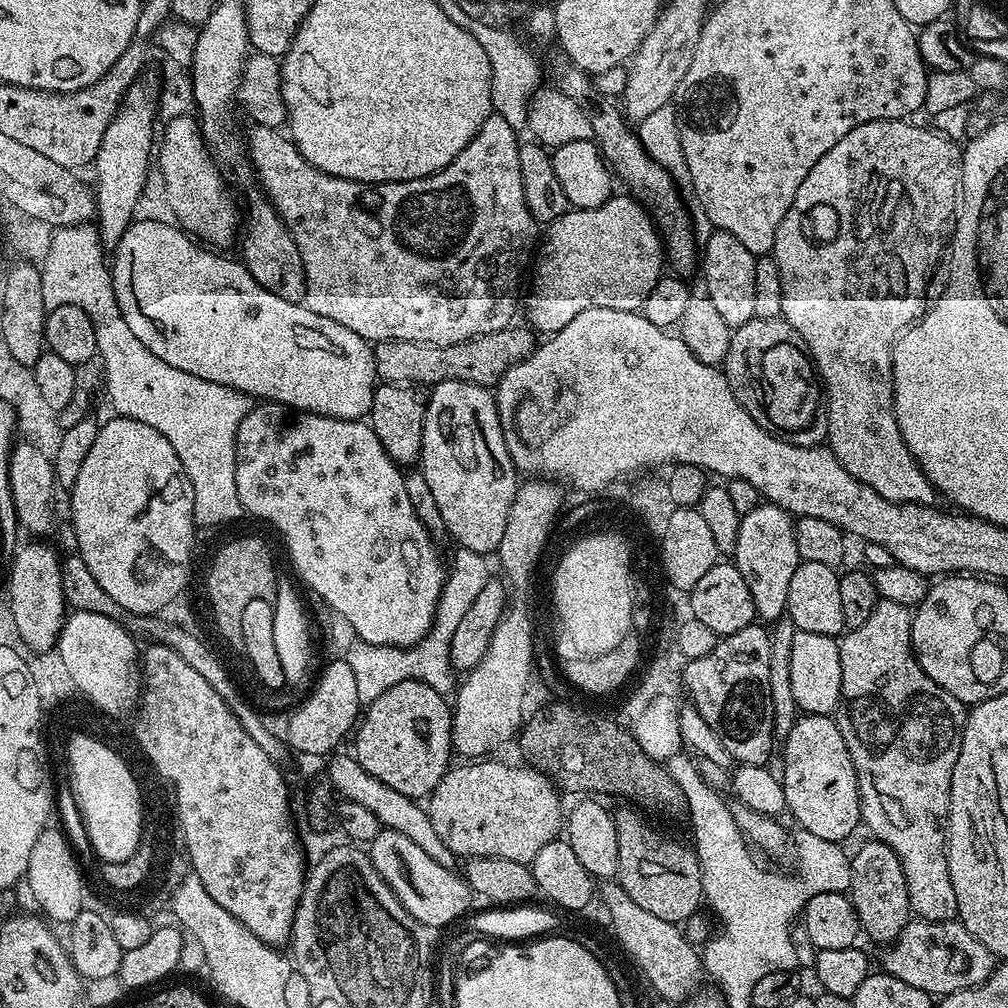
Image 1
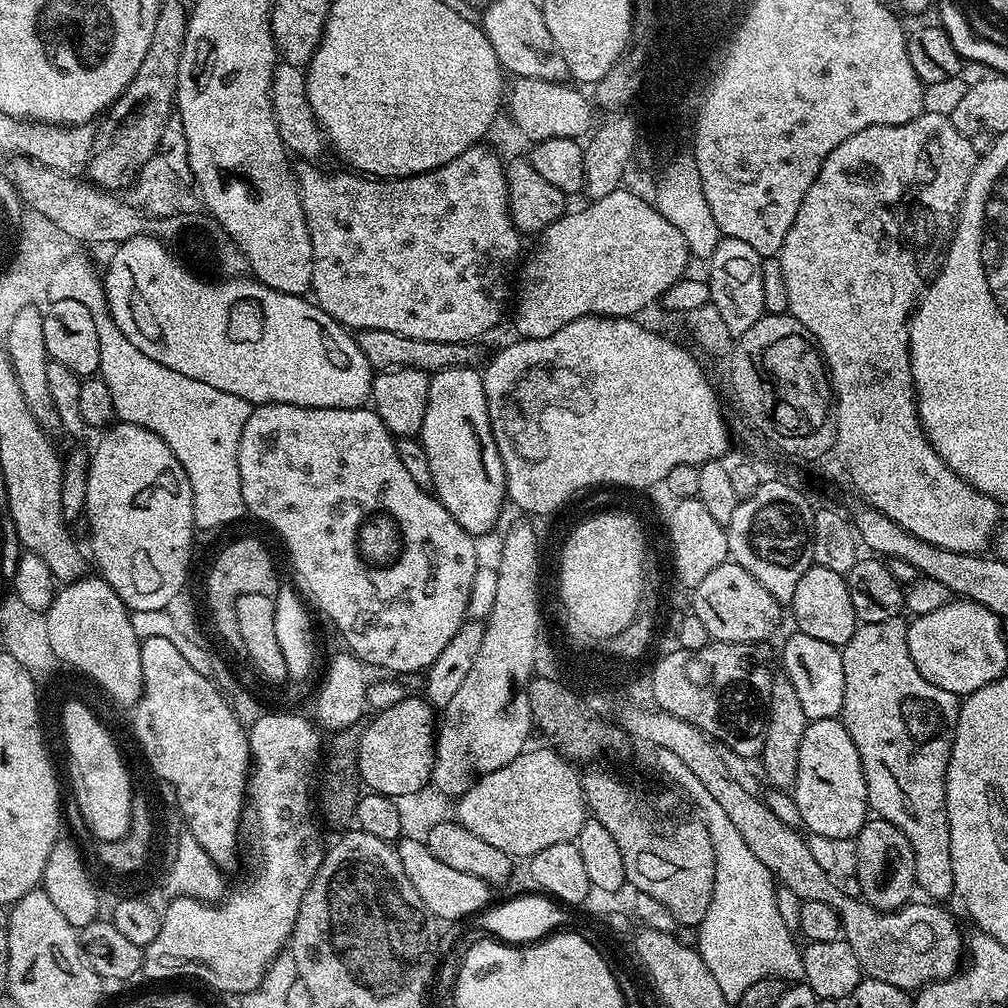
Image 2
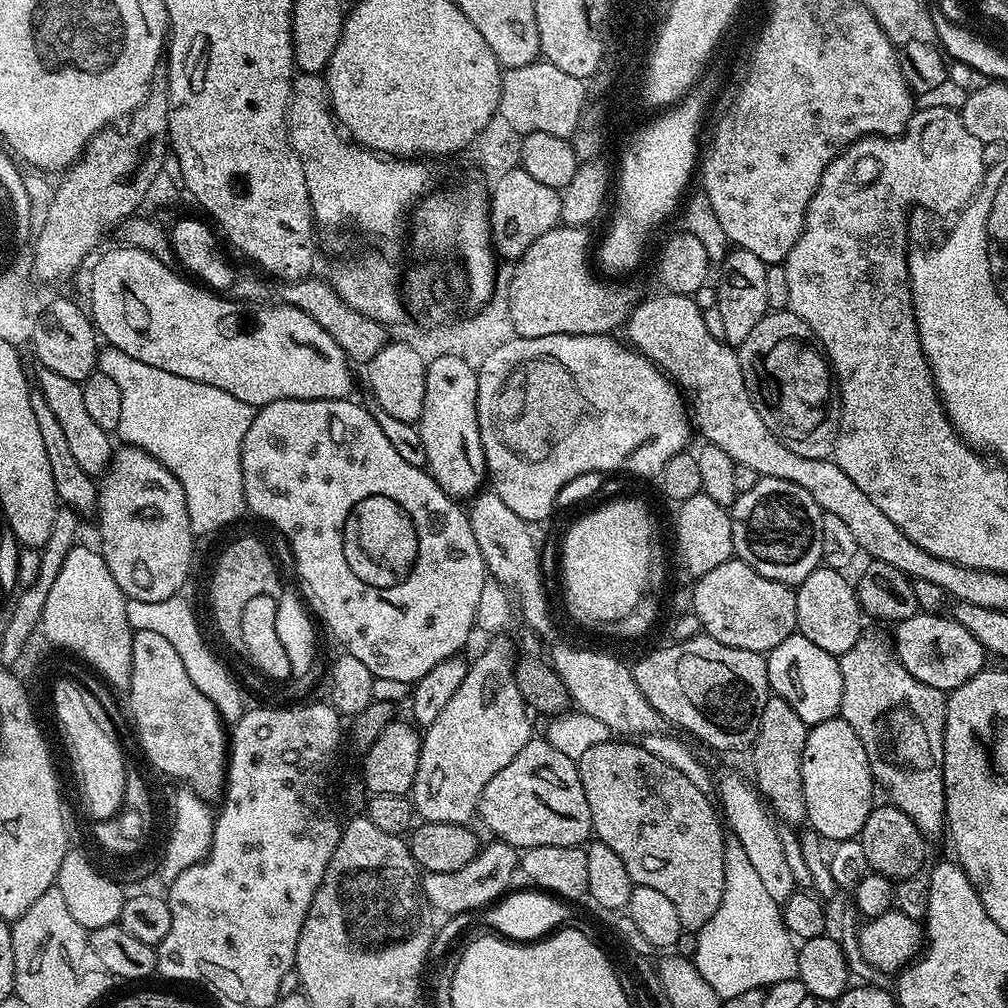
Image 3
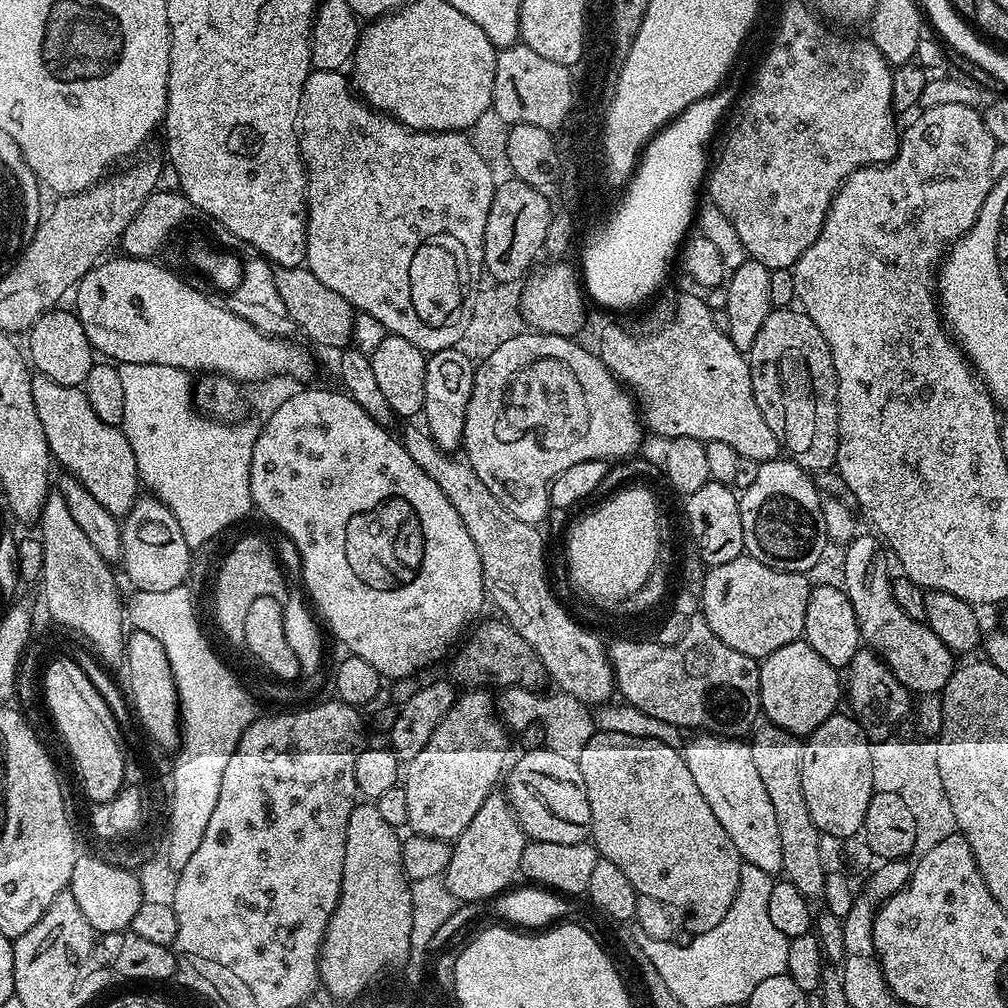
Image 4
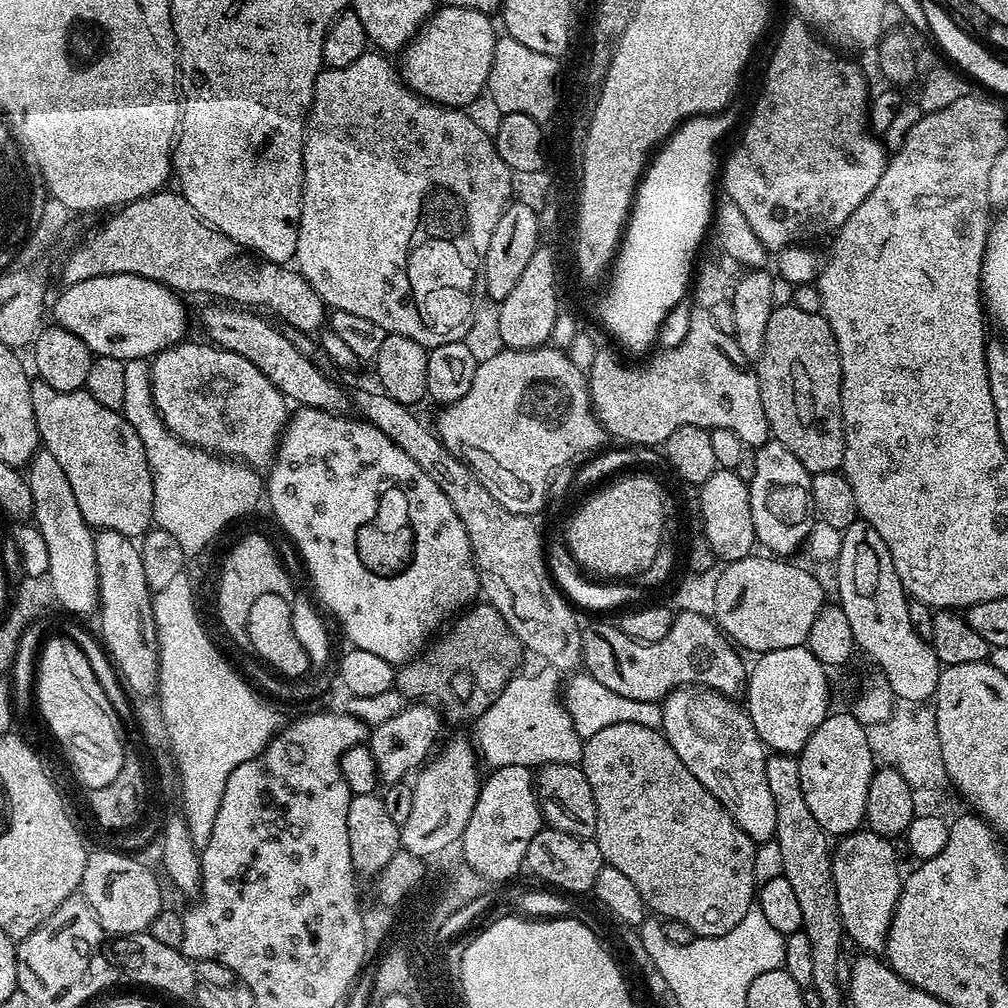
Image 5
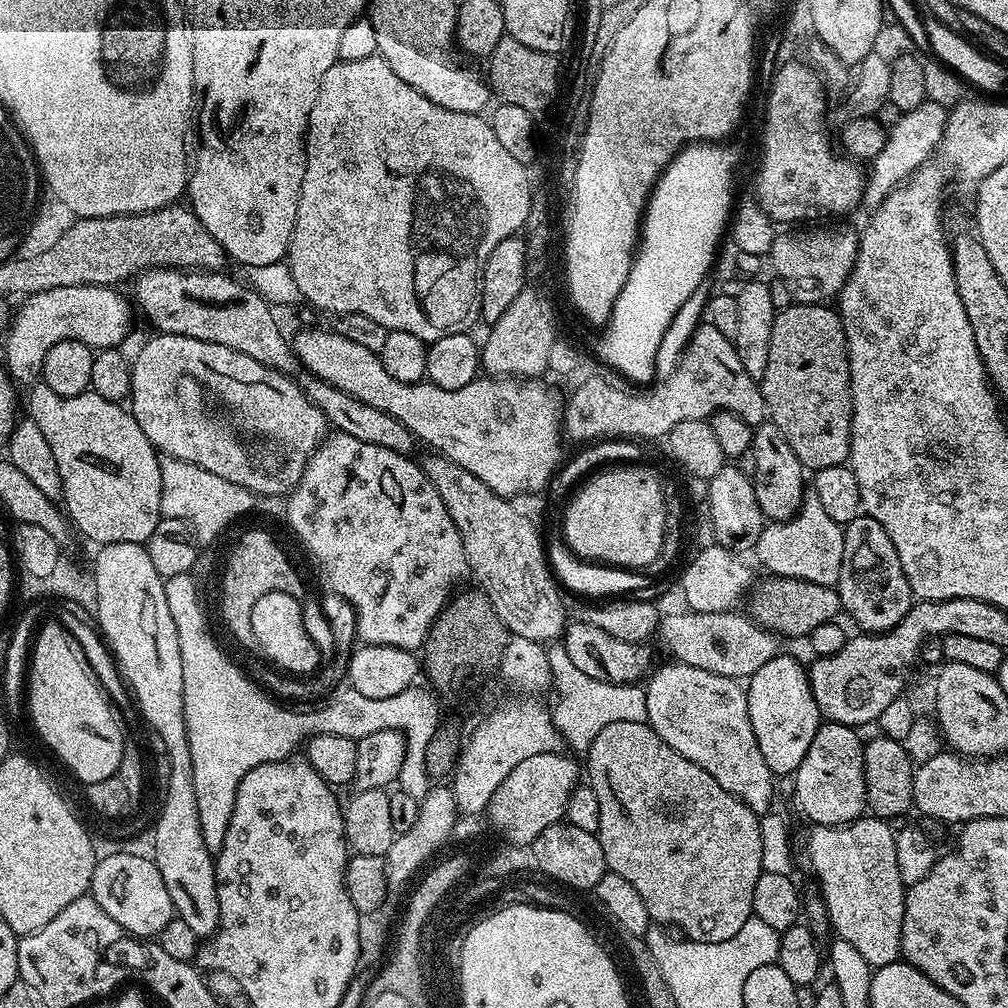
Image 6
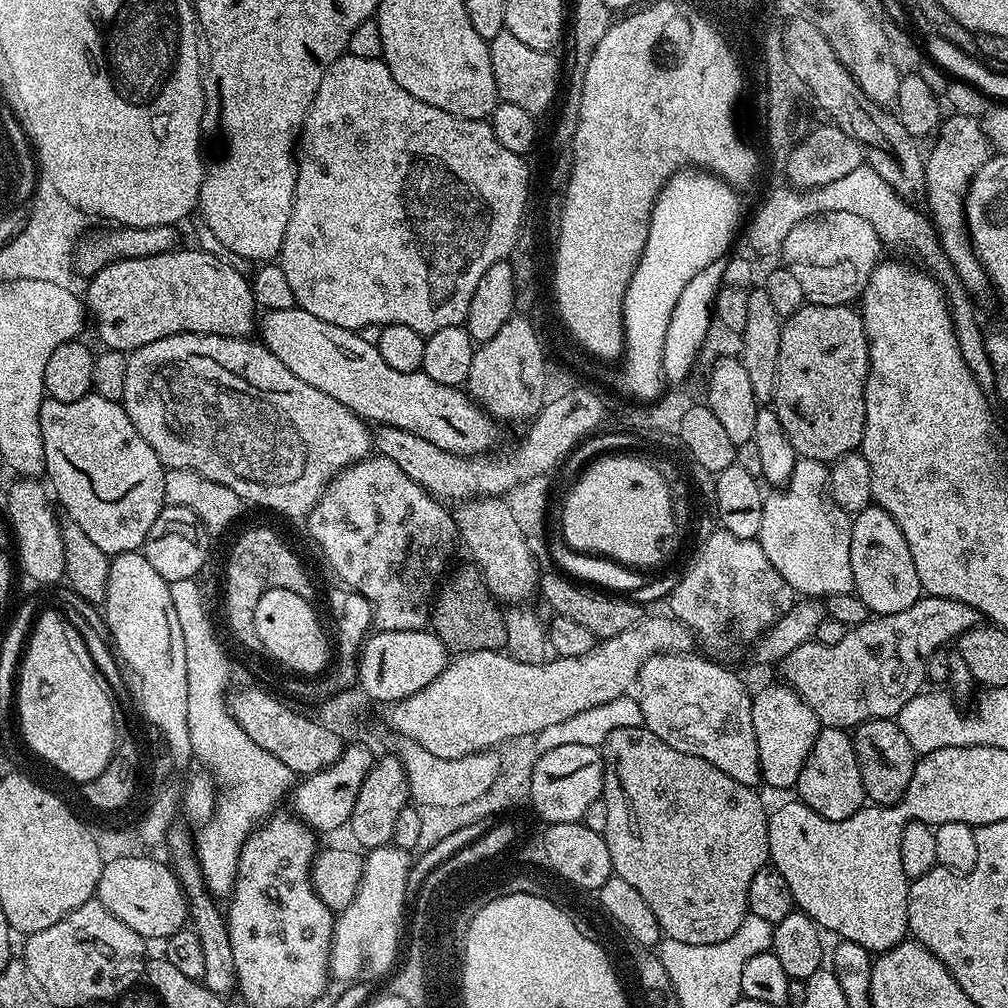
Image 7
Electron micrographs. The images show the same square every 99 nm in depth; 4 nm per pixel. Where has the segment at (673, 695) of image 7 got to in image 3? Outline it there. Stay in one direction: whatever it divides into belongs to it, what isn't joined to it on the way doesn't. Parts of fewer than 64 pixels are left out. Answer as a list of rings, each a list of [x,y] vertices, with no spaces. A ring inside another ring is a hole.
[[[726,773],[721,780],[718,780],[718,792],[719,788],[718,808],[722,813],[723,823],[742,846],[742,850],[746,850],[750,866],[757,871],[762,886],[769,892],[769,897],[776,904],[783,906],[789,900],[790,894],[797,891],[798,884],[796,884],[796,876],[788,860],[784,844],[776,830],[777,823],[755,787],[749,781],[747,784],[738,773]]]

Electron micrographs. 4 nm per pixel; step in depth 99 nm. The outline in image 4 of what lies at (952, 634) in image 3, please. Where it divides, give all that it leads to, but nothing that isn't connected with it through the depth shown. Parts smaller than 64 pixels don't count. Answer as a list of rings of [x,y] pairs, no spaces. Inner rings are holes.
[[[858,534],[843,549],[844,580],[854,614],[858,618],[860,639],[871,651],[883,660],[887,668],[913,694],[943,693],[954,671],[954,653],[945,646],[942,638],[934,634],[927,624],[911,620],[894,602],[892,597],[892,580],[889,577],[876,576],[875,535]]]

